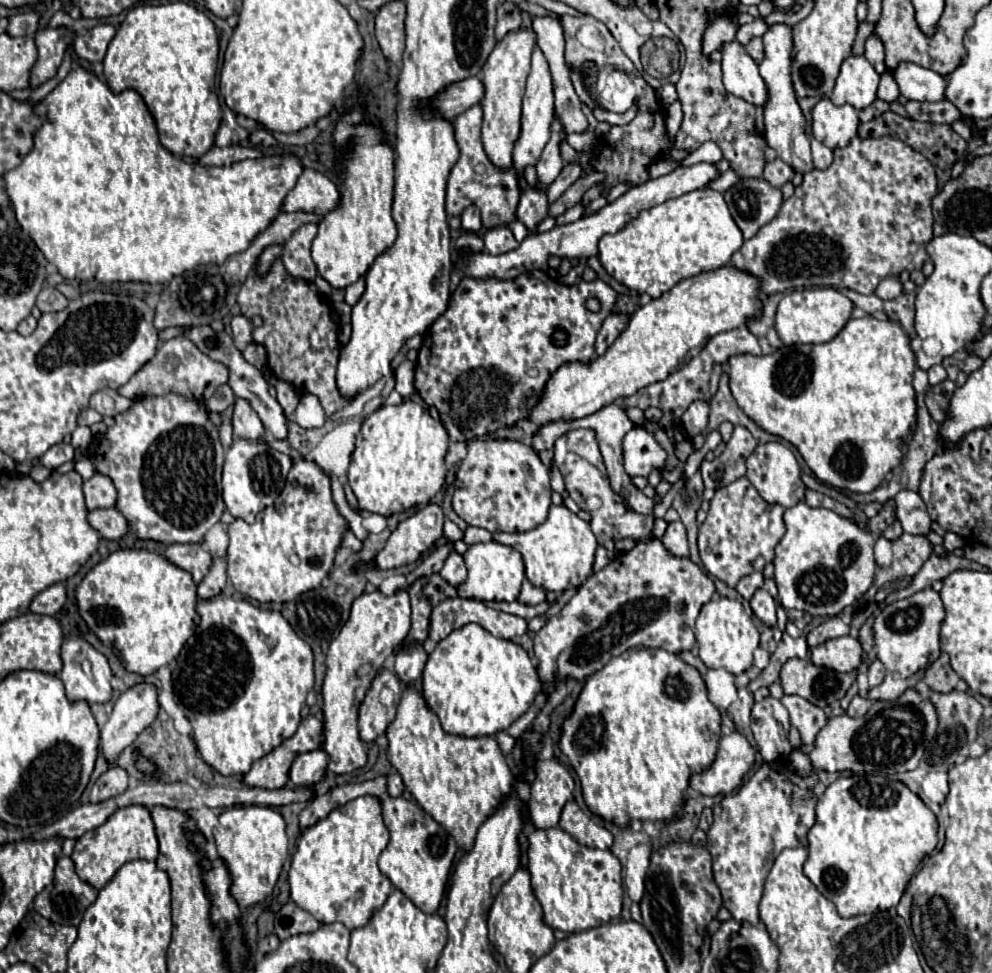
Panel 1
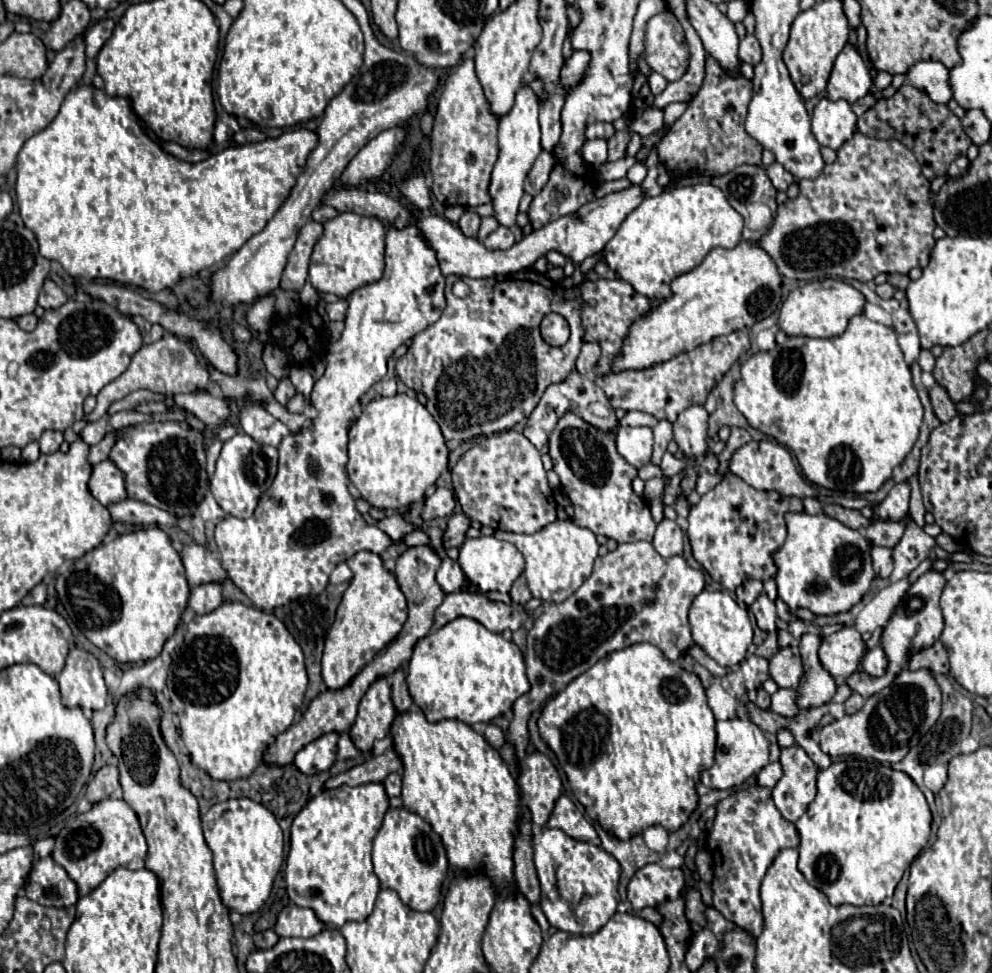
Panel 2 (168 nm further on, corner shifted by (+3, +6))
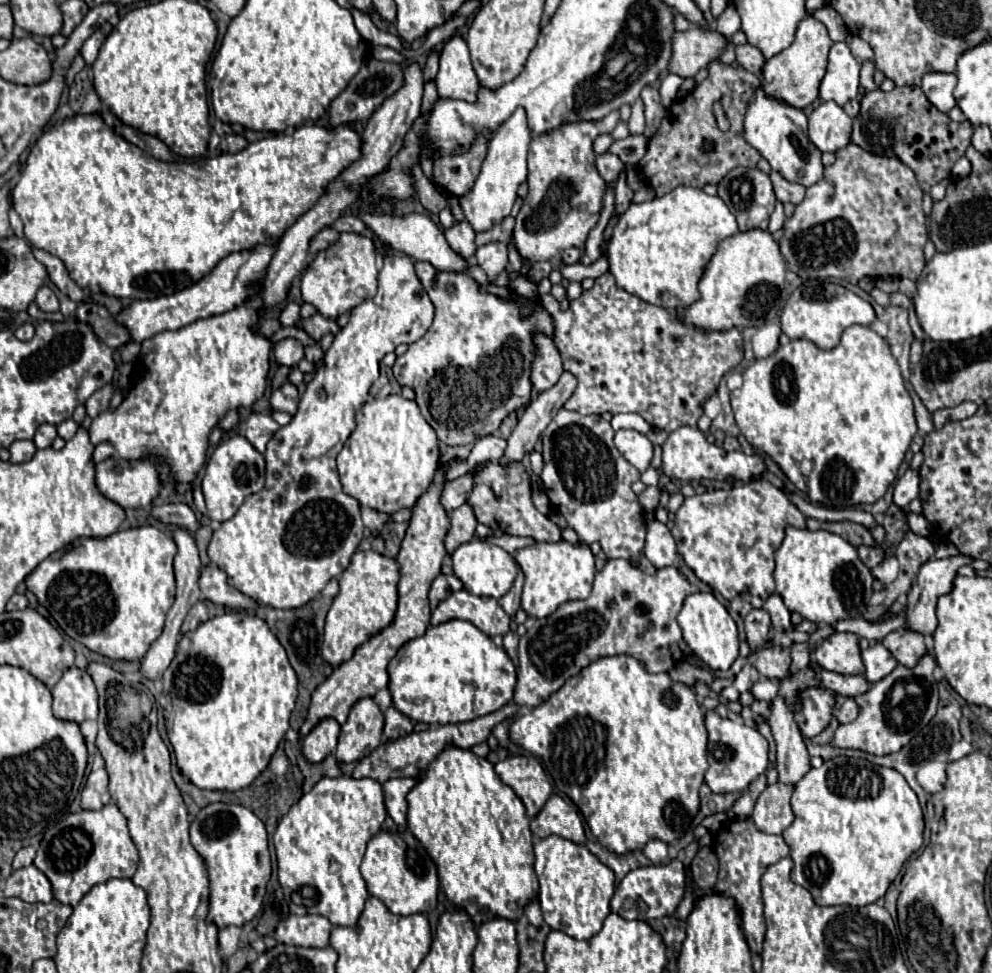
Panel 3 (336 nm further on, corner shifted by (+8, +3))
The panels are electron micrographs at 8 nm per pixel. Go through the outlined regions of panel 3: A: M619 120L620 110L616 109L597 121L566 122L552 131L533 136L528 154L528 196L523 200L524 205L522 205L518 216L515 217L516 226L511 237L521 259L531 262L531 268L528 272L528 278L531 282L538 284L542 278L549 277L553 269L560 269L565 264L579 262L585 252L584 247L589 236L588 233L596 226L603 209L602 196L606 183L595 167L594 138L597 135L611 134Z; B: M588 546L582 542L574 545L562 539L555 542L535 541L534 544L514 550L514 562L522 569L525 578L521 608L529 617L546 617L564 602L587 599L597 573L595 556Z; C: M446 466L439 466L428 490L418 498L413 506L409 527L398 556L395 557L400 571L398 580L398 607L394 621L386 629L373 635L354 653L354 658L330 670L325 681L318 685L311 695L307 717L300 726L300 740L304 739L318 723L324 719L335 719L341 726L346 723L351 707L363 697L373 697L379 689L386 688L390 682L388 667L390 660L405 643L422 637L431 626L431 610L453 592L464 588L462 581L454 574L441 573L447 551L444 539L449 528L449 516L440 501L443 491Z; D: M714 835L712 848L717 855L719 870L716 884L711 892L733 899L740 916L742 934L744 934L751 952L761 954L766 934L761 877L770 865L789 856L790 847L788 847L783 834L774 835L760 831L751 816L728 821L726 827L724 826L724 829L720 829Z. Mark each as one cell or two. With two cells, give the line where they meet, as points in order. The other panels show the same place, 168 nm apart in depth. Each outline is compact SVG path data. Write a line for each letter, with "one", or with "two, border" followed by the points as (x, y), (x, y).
A: one
B: one
C: two, border (440, 572), (433, 579), (428, 589), (429, 606), (431, 609)
D: one

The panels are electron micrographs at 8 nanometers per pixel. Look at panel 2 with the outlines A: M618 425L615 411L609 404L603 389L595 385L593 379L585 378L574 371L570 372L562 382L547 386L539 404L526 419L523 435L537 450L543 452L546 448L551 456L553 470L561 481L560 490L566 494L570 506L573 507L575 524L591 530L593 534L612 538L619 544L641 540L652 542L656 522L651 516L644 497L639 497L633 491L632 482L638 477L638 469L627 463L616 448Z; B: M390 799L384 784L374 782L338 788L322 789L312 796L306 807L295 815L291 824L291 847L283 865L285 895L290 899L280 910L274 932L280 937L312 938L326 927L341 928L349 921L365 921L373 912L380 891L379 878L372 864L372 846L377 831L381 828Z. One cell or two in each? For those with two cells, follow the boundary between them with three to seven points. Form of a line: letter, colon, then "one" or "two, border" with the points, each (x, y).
A: two, border (615, 430), (600, 430), (580, 415), (567, 410), (554, 424), (548, 435), (546, 448)
B: two, border (289, 902), (308, 907), (326, 926)

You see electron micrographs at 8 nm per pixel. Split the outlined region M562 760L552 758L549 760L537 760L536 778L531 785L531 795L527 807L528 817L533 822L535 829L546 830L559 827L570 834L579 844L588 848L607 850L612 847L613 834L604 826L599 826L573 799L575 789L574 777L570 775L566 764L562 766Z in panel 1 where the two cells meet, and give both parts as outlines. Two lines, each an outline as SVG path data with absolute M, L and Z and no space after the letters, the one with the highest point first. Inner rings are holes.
M557 758L537 760L536 778L531 785L530 801L527 807L528 817L533 822L535 829L546 830L559 827L562 809L570 799L573 799L574 777L570 775L566 764L562 766L560 763L562 760Z
M570 799L562 809L559 828L588 848L607 850L613 844L613 834L586 815L574 799Z

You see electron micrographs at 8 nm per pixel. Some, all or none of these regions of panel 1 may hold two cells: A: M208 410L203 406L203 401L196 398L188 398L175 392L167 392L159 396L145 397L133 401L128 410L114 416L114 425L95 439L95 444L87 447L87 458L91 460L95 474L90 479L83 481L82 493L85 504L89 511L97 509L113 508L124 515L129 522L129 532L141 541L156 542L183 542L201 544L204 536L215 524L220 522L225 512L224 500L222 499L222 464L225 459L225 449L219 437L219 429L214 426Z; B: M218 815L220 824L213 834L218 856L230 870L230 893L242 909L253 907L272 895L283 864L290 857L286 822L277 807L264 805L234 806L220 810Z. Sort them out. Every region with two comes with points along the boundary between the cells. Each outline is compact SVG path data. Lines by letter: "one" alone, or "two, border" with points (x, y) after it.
A: two, border (95, 473), (103, 473), (113, 483), (116, 490), (114, 506)
B: one

